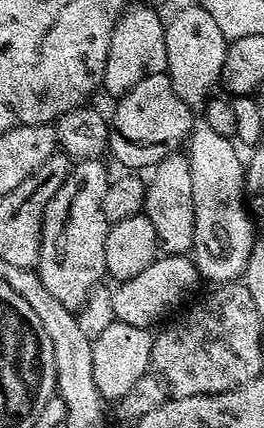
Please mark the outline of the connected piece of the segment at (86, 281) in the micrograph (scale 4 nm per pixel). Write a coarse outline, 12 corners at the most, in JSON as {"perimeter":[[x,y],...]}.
{"perimeter":[[80,159],[41,221],[35,271],[74,312],[106,277],[111,173]]}

